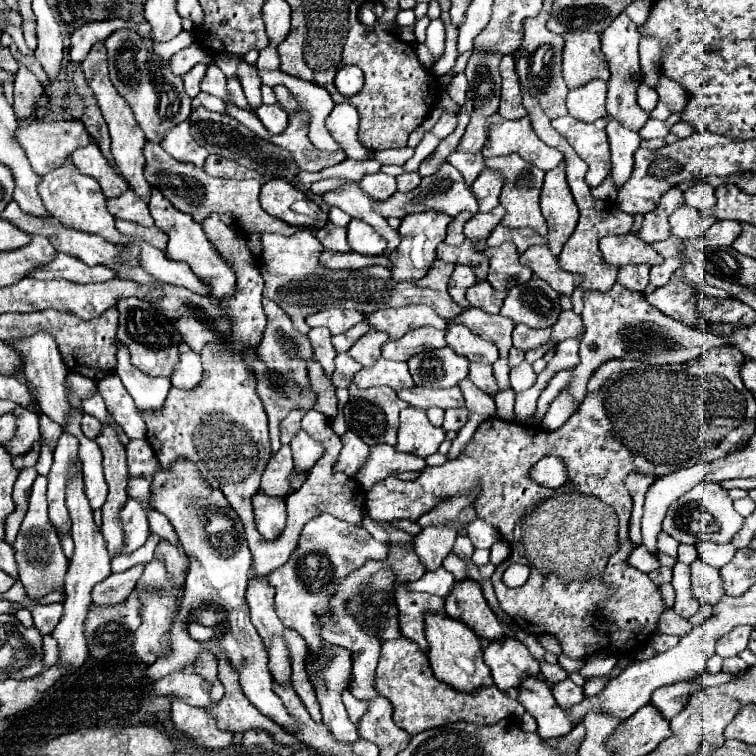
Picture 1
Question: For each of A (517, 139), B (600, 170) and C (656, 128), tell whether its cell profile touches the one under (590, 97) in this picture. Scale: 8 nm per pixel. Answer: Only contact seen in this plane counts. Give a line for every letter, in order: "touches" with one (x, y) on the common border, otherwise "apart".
A: apart
B: touches (585, 121)
C: apart

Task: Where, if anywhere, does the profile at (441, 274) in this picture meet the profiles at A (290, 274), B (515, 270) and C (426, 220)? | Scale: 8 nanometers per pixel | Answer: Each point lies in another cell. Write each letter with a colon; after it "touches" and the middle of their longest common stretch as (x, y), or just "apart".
A: touches (428, 287)
B: apart
C: touches (427, 271)

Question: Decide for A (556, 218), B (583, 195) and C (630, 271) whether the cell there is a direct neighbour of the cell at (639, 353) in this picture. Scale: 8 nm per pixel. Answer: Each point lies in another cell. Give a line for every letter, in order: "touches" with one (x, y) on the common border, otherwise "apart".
A: apart
B: touches (601, 291)
C: touches (627, 287)

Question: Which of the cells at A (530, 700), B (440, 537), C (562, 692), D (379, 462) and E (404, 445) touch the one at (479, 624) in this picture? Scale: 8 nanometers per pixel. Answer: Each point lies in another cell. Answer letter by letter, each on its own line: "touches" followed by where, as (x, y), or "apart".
A: apart
B: apart
C: apart
D: apart
E: apart

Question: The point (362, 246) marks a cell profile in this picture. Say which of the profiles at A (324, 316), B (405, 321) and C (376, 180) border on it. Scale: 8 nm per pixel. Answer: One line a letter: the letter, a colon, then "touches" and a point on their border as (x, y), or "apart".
A: apart
B: apart
C: apart

